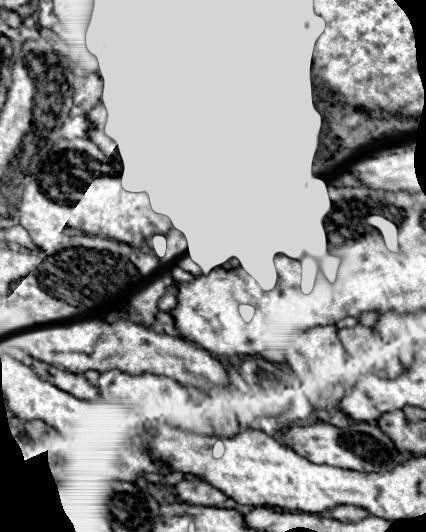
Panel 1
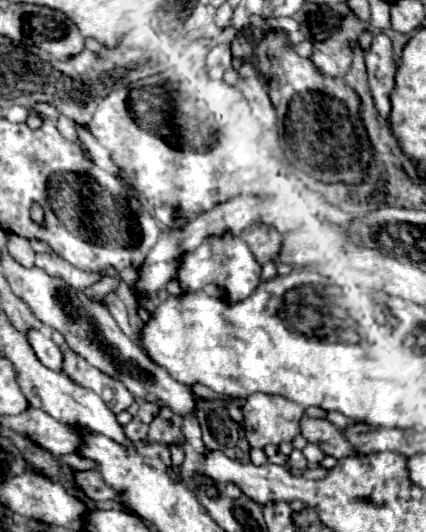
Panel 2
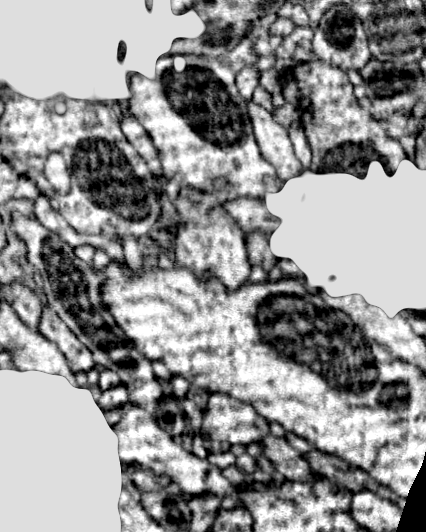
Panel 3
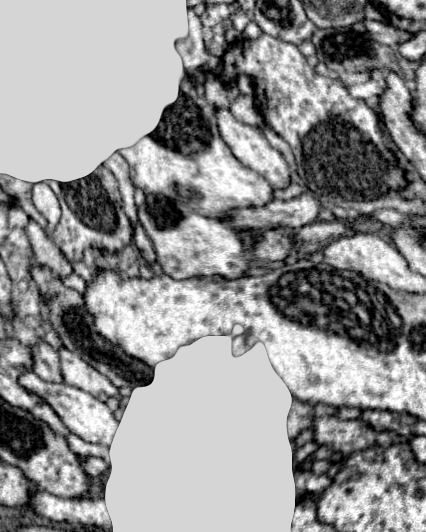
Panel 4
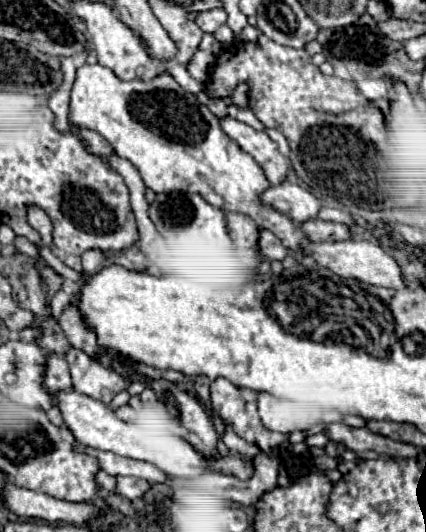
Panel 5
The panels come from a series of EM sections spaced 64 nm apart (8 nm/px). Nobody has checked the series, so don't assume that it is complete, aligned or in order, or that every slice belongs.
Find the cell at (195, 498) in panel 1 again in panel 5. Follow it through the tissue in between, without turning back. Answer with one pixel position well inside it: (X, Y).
(129, 488)

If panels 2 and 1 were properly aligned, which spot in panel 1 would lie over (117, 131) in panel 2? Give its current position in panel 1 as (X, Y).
(46, 223)

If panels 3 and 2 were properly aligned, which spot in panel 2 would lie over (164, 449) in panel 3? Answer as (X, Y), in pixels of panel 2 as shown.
(223, 463)

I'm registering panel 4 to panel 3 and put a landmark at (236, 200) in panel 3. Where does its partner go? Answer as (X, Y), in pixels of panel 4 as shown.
(217, 209)

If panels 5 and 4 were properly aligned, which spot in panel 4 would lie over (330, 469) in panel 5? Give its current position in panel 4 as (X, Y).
(328, 474)

